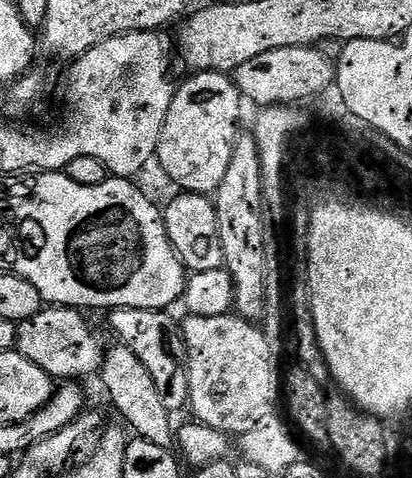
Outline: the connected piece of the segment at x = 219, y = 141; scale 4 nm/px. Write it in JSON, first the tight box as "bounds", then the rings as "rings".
{"bounds":[155,72,243,194],"rings":[[[198,72],[188,77],[190,80],[185,85],[178,87],[173,93],[173,101],[171,102],[171,110],[167,110],[167,122],[163,122],[163,134],[159,138],[159,146],[155,157],[156,163],[161,163],[161,168],[178,184],[178,189],[186,192],[200,192],[202,194],[216,193],[219,182],[223,182],[223,174],[227,174],[227,166],[231,166],[231,154],[235,150],[235,142],[239,135],[237,127],[241,124],[241,104],[243,105],[243,97],[237,85],[232,79],[223,72]]]}

